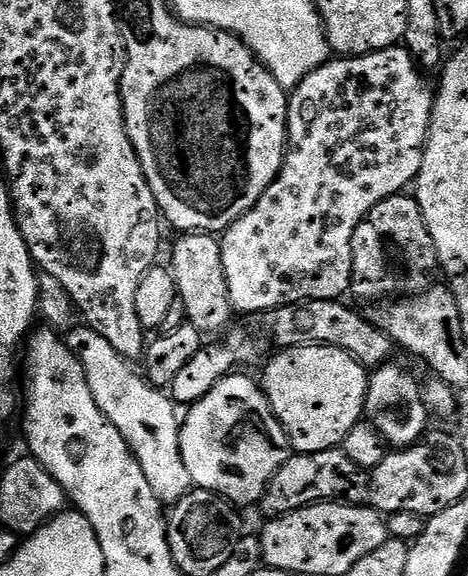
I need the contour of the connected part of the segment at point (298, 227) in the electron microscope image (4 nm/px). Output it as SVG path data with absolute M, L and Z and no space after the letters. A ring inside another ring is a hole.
M395 45L385 47L383 51L374 51L371 55L356 55L353 57L334 57L322 67L317 67L312 73L300 81L298 87L293 88L288 95L288 117L286 118L286 156L282 158L280 173L264 189L260 201L252 205L248 213L244 213L236 222L231 223L221 236L222 268L230 294L230 304L235 312L246 315L259 316L261 313L271 311L284 305L292 305L300 301L316 301L317 299L341 300L342 294L350 291L350 278L352 277L352 237L364 221L364 217L380 201L407 190L406 186L413 184L420 173L420 165L424 161L426 138L430 132L432 109L436 87L433 82L422 79L423 72L414 56L406 50L405 46Z

